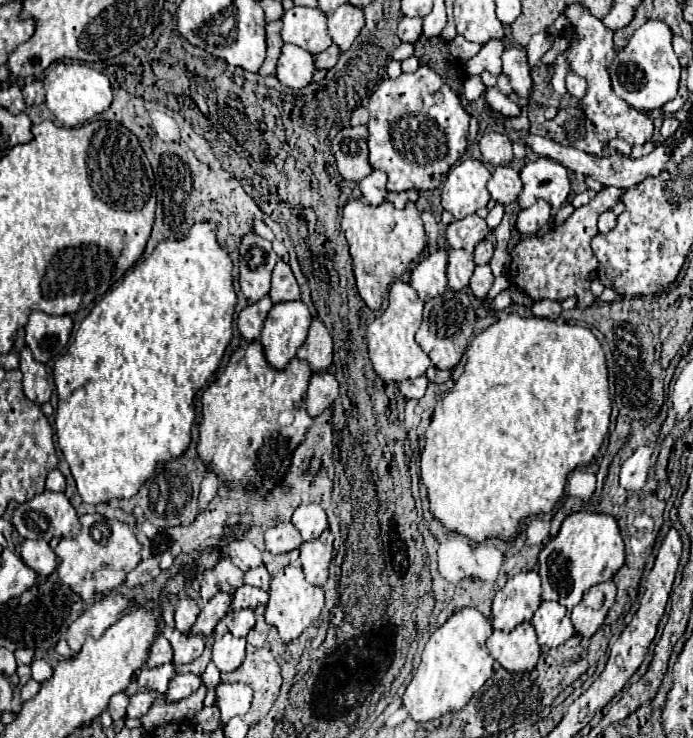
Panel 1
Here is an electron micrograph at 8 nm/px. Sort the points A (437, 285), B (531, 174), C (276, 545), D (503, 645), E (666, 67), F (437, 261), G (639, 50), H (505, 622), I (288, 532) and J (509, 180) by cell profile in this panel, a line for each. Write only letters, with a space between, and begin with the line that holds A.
A F
B
C I
D
E G
H
J

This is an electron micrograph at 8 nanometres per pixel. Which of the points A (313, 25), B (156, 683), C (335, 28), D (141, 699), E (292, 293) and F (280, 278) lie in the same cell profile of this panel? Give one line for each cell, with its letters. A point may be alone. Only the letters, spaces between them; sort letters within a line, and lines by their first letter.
A
B
C
D
E F

